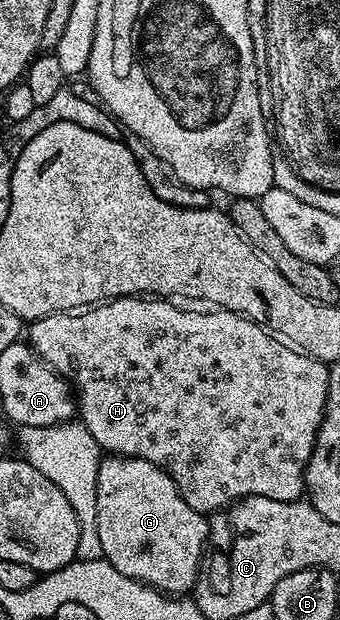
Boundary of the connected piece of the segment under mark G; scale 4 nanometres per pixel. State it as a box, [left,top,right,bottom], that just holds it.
[97,454,210,594]

